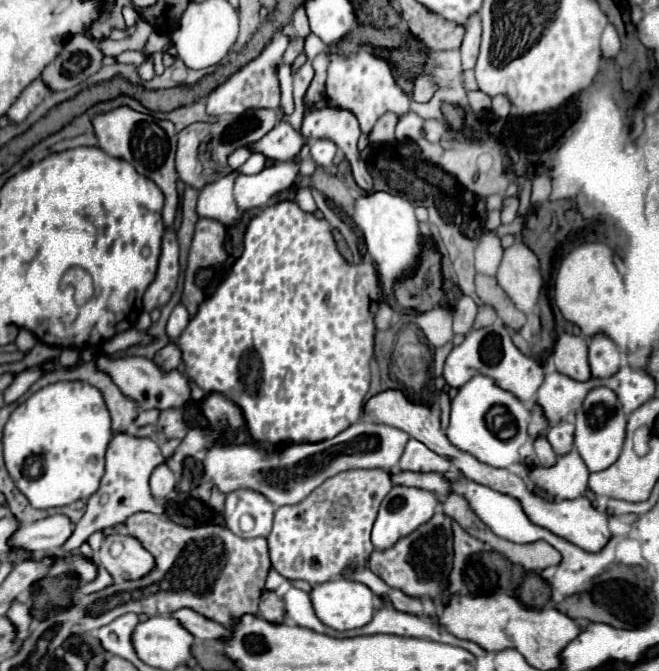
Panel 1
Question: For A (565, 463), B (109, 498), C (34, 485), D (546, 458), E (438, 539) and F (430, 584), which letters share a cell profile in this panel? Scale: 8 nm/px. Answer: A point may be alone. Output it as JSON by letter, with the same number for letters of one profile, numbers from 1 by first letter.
{"A":1,"B":2,"C":3,"D":4,"E":5,"F":5}

